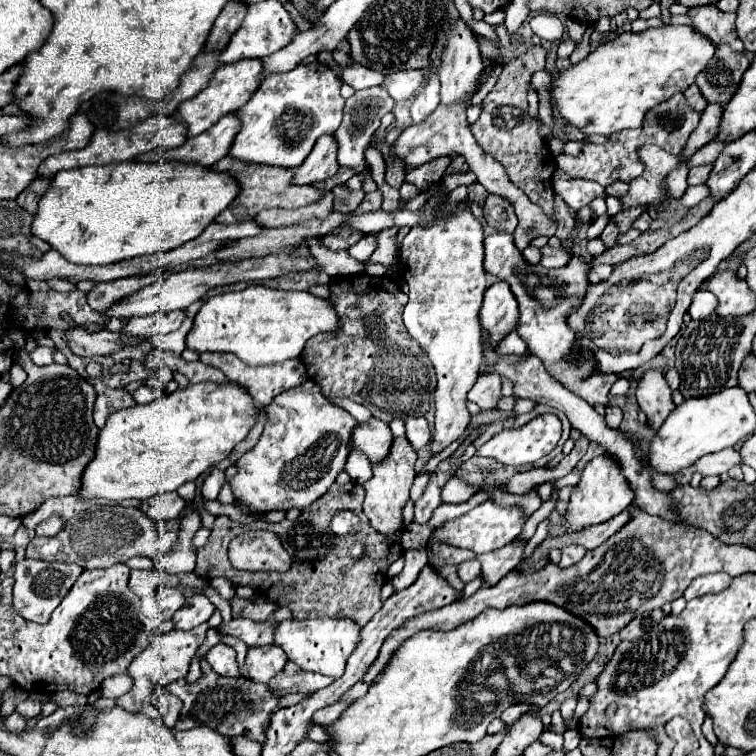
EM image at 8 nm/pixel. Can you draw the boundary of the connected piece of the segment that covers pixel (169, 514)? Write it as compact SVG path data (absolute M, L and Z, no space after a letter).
M178 492L158 494L158 496L148 498L146 502L142 502L140 510L146 512L154 522L172 520L172 518L176 518L180 514L180 496L178 496Z

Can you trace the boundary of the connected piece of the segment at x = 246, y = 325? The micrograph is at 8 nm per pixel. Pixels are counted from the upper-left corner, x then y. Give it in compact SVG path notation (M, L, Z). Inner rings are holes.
M254 284L240 292L226 292L208 298L198 310L194 326L186 336L186 348L196 352L232 352L250 366L262 366L298 358L312 336L334 334L338 330L340 318L334 306L330 306L330 300L318 298L310 292Z

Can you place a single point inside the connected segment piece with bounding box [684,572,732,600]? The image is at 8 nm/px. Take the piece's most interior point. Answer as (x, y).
(711, 583)

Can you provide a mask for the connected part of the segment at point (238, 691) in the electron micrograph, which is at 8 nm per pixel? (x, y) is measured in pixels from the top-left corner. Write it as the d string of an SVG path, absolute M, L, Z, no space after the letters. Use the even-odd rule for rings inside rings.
M206 658L200 660L204 676L194 682L186 684L186 680L176 680L168 684L168 690L182 700L182 714L176 724L178 730L188 730L196 726L208 726L218 730L226 736L246 736L256 742L266 742L266 730L270 726L270 716L280 704L280 696L274 694L266 684L254 682L252 678L236 676L236 678L222 678L214 674Z

